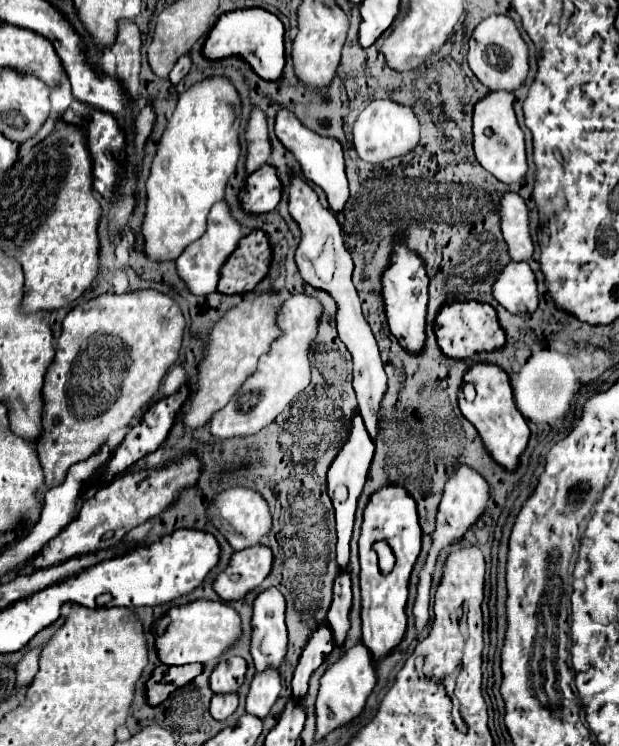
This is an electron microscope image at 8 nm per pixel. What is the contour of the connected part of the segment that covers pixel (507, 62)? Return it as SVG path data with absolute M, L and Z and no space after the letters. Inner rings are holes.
M489 16L485 18L471 34L467 62L473 74L483 82L489 90L505 90L513 92L525 84L529 74L529 48L521 38L513 18L509 16Z

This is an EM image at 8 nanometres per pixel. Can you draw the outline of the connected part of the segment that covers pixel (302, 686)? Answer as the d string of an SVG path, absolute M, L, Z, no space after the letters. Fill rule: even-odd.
M319 626L317 632L311 634L309 644L305 646L299 664L295 668L295 676L293 676L293 698L297 702L303 702L309 690L309 678L313 676L313 672L329 658L333 650L333 636L331 630L327 626Z

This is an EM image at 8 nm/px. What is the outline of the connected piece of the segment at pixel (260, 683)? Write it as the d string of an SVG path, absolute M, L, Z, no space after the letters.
M277 670L257 672L247 694L247 712L261 720L267 718L275 700L279 698L279 692L281 692L281 682Z

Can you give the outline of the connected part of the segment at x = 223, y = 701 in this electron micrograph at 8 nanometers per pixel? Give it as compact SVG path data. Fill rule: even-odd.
M235 692L231 694L215 694L211 700L211 716L219 722L227 720L229 716L233 716L233 712L239 706L239 698Z

